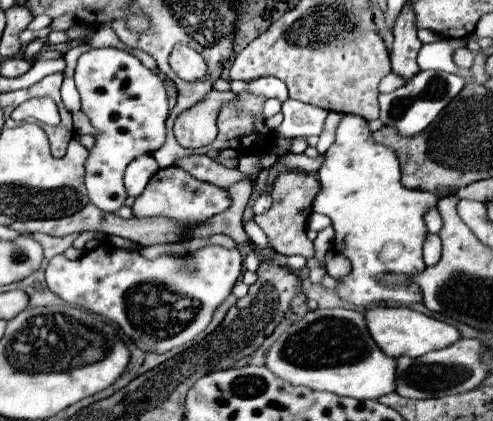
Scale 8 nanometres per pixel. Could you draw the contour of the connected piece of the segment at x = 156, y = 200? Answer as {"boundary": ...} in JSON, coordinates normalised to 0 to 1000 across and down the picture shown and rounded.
{"boundary":[[[345,394],[345,399],[320,404],[304,423],[288,466],[276,470],[268,499],[272,499],[276,518],[337,513],[337,518],[369,532],[373,542],[394,542],[394,537],[406,537],[406,532],[422,532],[430,513],[438,513],[442,504],[454,504],[462,489],[467,489],[467,470],[462,470],[454,447],[434,442],[426,432],[398,428],[377,404],[369,404],[361,394]]]}

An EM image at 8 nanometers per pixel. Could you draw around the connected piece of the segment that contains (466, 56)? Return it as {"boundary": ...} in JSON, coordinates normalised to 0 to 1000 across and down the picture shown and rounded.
{"boundary":[[[929,114],[929,119],[921,124],[921,147],[925,147],[925,157],[933,157],[933,162],[957,162],[961,138],[966,138],[966,128],[961,128],[957,119],[949,119],[949,114]]]}

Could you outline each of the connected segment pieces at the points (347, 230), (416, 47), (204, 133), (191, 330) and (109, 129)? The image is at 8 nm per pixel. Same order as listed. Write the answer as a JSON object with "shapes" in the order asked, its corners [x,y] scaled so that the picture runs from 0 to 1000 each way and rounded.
{"shapes":[[[[710,271],[694,276],[682,309],[682,337],[665,352],[645,418],[653,447],[633,480],[633,499],[673,523],[673,542],[682,546],[677,594],[714,622],[714,646],[686,665],[690,679],[682,698],[722,727],[828,727],[856,717],[856,689],[844,670],[824,684],[783,684],[763,670],[763,656],[779,646],[836,656],[864,637],[856,618],[856,580],[868,561],[860,508],[884,494],[888,466],[819,447],[803,361],[759,337],[746,290]]],[[[824,10],[799,62],[799,114],[791,124],[795,166],[803,176],[819,181],[824,190],[844,181],[852,171],[852,162],[844,152],[844,133],[848,133],[852,114],[856,114],[856,100],[844,86],[840,33],[832,29],[832,19]]],[[[430,214],[398,252],[373,261],[353,290],[353,318],[365,347],[373,352],[410,352],[438,333],[442,299],[438,276],[450,242],[471,238],[475,219],[438,219]]],[[[207,580],[195,594],[174,599],[158,618],[138,618],[126,603],[110,608],[93,637],[93,675],[134,722],[199,746],[215,755],[223,770],[235,770],[256,798],[264,798],[268,812],[276,812],[284,831],[333,841],[353,827],[373,827],[426,770],[434,736],[471,694],[487,646],[491,646],[491,608],[479,589],[458,594],[450,584],[418,584],[394,599],[381,622],[369,622],[349,613],[345,603],[329,603],[312,618],[300,618],[288,603]]],[[[187,114],[187,119],[170,124],[158,138],[150,190],[154,190],[154,209],[162,219],[162,233],[166,233],[166,266],[183,280],[187,299],[199,314],[191,323],[191,347],[178,356],[178,375],[174,375],[174,394],[170,394],[174,399],[170,432],[174,432],[178,470],[191,489],[199,489],[215,504],[231,504],[256,475],[256,451],[252,451],[247,423],[252,423],[252,404],[260,399],[260,390],[268,380],[276,380],[280,371],[312,366],[337,337],[341,223],[337,223],[333,195],[320,185],[316,171],[300,166],[272,128],[264,128],[256,119],[239,119],[239,114]]]]}

